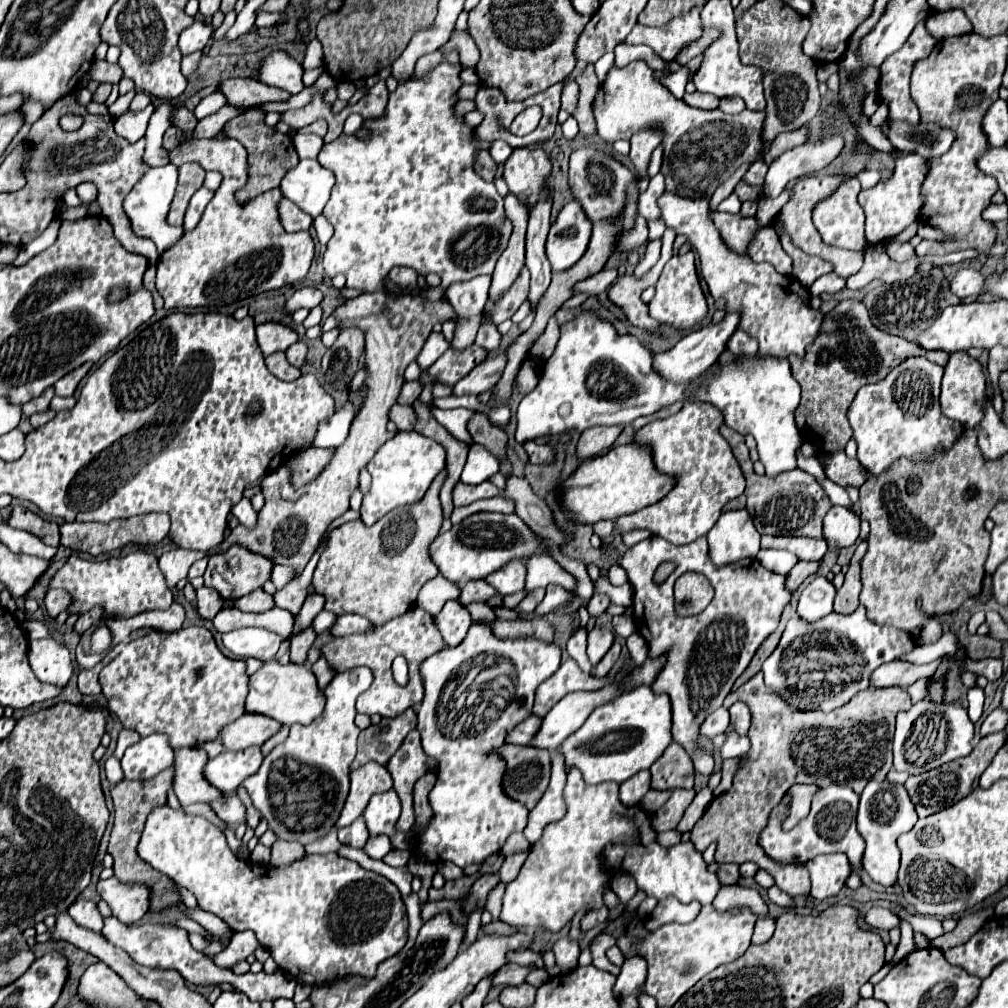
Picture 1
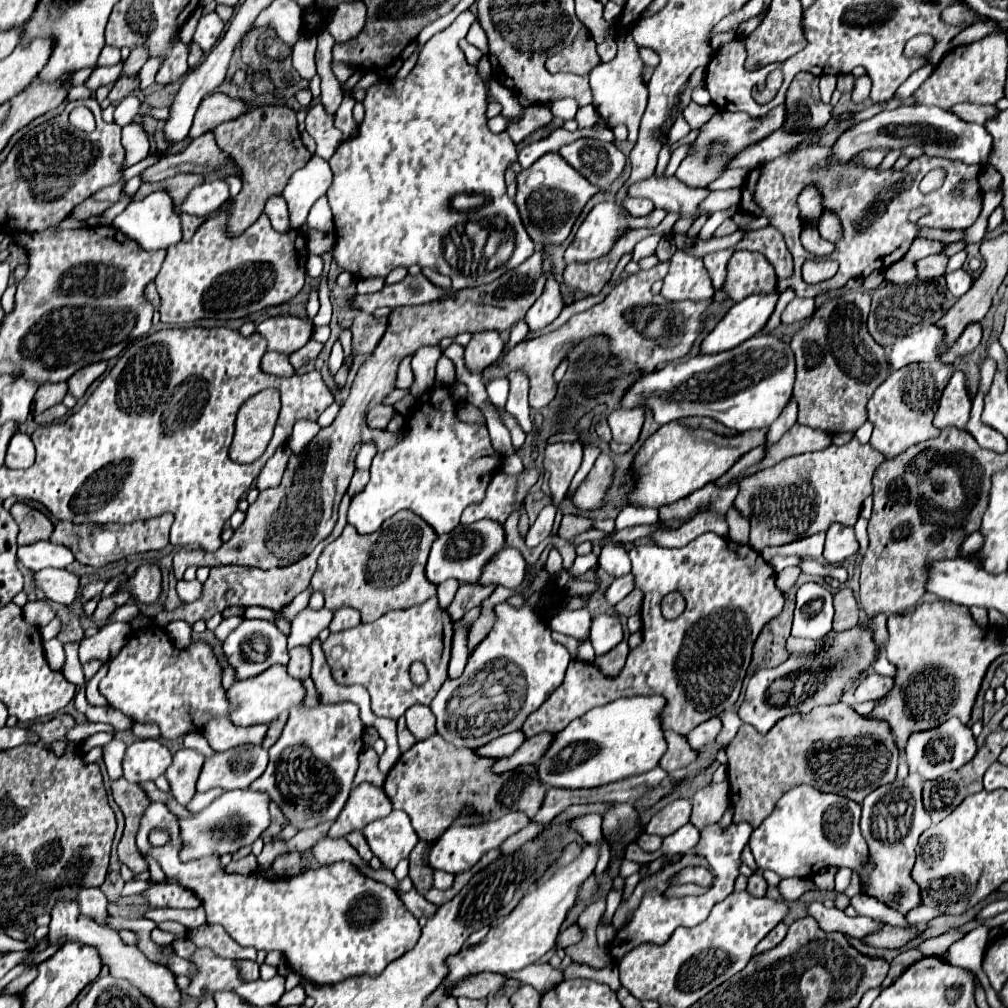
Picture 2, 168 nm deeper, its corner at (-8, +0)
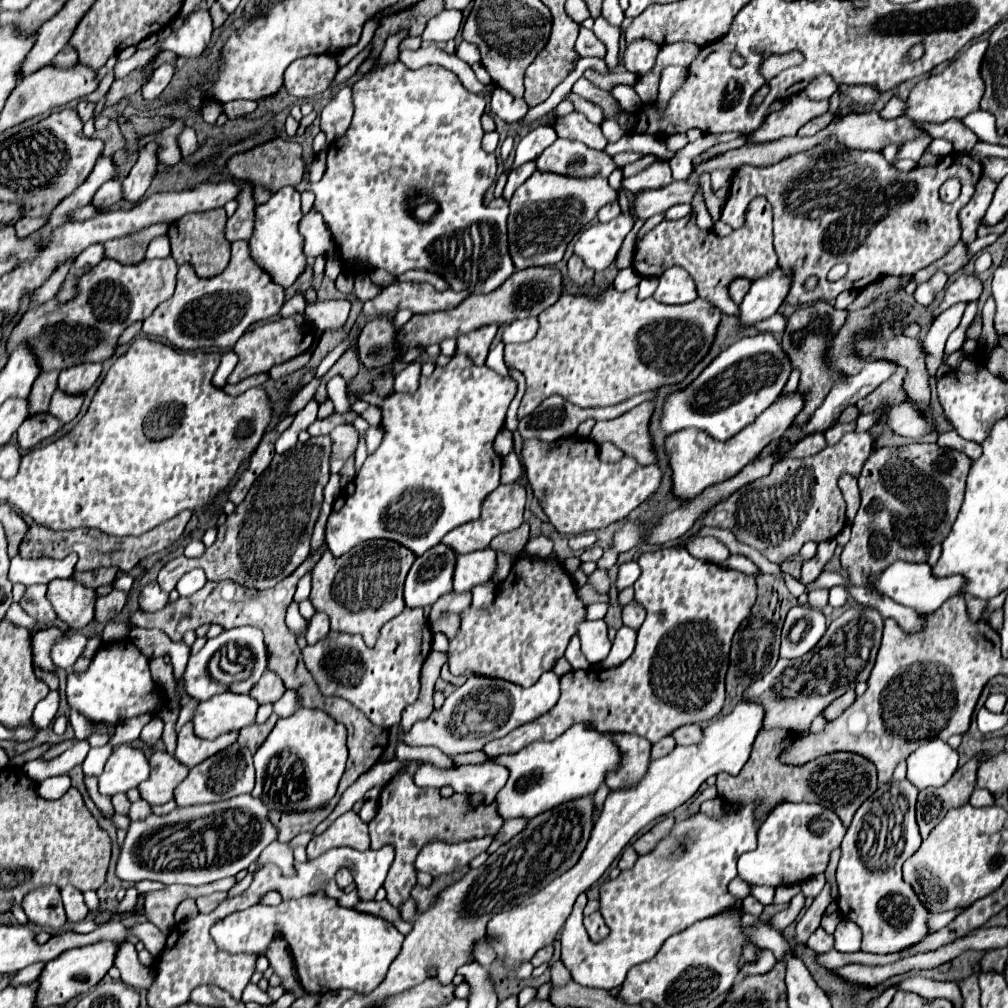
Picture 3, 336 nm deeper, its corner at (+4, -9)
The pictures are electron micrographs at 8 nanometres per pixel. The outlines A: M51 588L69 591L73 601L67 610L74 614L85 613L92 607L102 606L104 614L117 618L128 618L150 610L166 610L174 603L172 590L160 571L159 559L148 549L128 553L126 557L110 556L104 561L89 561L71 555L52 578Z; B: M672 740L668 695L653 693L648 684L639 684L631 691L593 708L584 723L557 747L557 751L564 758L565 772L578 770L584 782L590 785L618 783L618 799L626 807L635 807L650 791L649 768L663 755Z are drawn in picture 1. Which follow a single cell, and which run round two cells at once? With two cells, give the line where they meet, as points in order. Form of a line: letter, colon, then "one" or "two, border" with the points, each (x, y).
A: one
B: two, border (648, 770), (640, 770), (619, 784)

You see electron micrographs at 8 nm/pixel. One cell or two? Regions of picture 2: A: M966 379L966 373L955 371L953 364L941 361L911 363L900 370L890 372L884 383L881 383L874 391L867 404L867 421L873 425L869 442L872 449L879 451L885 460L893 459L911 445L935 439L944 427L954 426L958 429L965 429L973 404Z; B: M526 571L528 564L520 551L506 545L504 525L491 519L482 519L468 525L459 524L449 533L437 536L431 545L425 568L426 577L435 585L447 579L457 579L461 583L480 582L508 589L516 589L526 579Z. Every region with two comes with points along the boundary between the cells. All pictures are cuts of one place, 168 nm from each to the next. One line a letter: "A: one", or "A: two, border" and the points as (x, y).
A: two, border (955, 371), (940, 395), (933, 416), (932, 422), (940, 430)
B: two, border (506, 546), (483, 567), (478, 579), (479, 581)

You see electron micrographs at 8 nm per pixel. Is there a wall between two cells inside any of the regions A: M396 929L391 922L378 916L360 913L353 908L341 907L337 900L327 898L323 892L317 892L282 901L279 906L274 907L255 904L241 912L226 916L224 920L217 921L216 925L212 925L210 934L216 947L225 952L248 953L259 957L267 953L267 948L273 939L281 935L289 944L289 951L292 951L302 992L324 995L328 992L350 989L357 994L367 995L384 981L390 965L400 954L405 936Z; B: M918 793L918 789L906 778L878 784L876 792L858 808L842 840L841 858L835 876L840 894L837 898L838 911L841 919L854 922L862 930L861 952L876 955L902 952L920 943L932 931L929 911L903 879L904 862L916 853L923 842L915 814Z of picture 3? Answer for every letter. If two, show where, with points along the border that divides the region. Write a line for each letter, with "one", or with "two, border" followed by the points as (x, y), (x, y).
A: one
B: one

